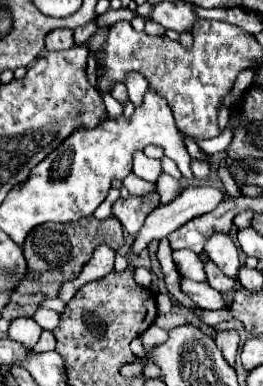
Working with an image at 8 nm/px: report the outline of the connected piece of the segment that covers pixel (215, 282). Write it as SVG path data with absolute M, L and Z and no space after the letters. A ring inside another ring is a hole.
M207 262L207 266L205 266L205 272L207 272L207 282L217 290L217 292L229 292L229 290L233 290L233 286L235 286L235 278L227 278L213 262Z

